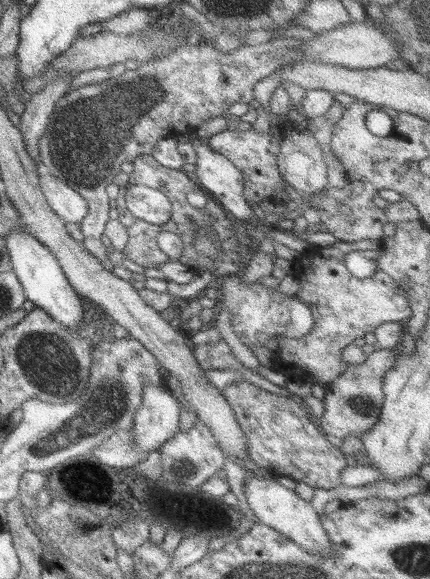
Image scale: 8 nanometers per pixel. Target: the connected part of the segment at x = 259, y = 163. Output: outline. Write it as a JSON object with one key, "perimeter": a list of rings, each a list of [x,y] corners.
{"perimeter":[[[253,128],[242,132],[225,130],[217,135],[212,135],[209,139],[202,139],[202,143],[214,152],[226,157],[243,174],[245,180],[244,196],[250,207],[252,207],[253,202],[258,204],[263,199],[275,197],[277,190],[285,191],[286,183],[280,176],[277,164],[281,141],[270,131],[261,133]]]}

